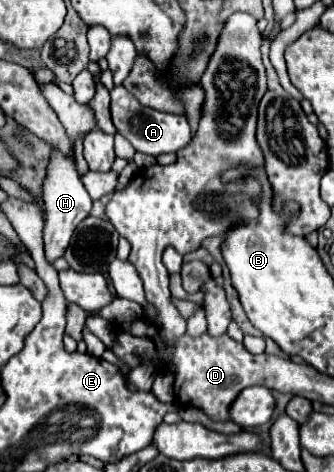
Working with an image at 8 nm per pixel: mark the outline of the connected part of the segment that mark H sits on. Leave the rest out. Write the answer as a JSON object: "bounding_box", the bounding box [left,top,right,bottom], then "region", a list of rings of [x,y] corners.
{"bounding_box":[43,146,91,262],"region":[[[51,146],[47,176],[43,180],[43,202],[45,202],[43,238],[45,238],[45,256],[49,262],[63,256],[65,246],[69,246],[73,230],[91,212],[91,198],[89,198],[89,194],[87,194],[87,190],[85,190],[85,186],[77,174],[77,168],[73,162],[75,162],[73,154],[63,154],[59,148],[55,150]]]}

